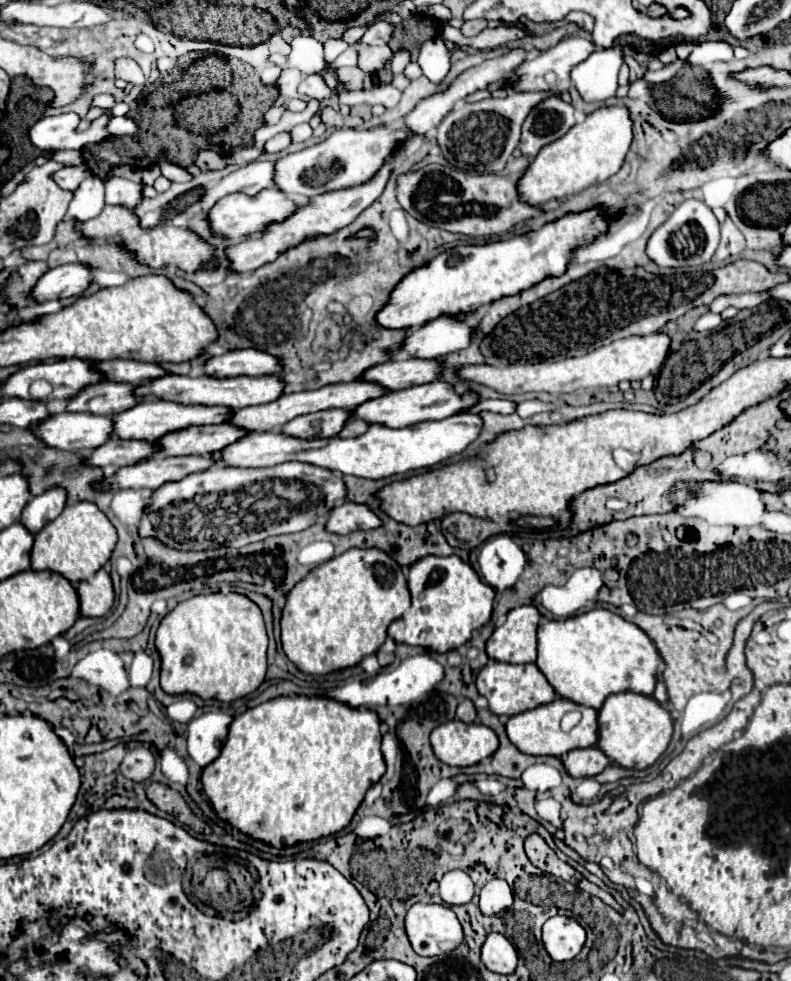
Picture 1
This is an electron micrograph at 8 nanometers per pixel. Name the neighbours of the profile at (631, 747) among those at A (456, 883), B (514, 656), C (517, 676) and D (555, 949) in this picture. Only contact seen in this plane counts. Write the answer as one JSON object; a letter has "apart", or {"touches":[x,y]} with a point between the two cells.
{"A":"apart","B":"apart","C":"apart","D":"apart"}

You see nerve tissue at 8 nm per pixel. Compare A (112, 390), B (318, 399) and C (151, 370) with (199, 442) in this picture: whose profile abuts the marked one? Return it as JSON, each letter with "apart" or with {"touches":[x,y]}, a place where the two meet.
{"A":"apart","B":{"touches":[238,426]},"C":"apart"}

